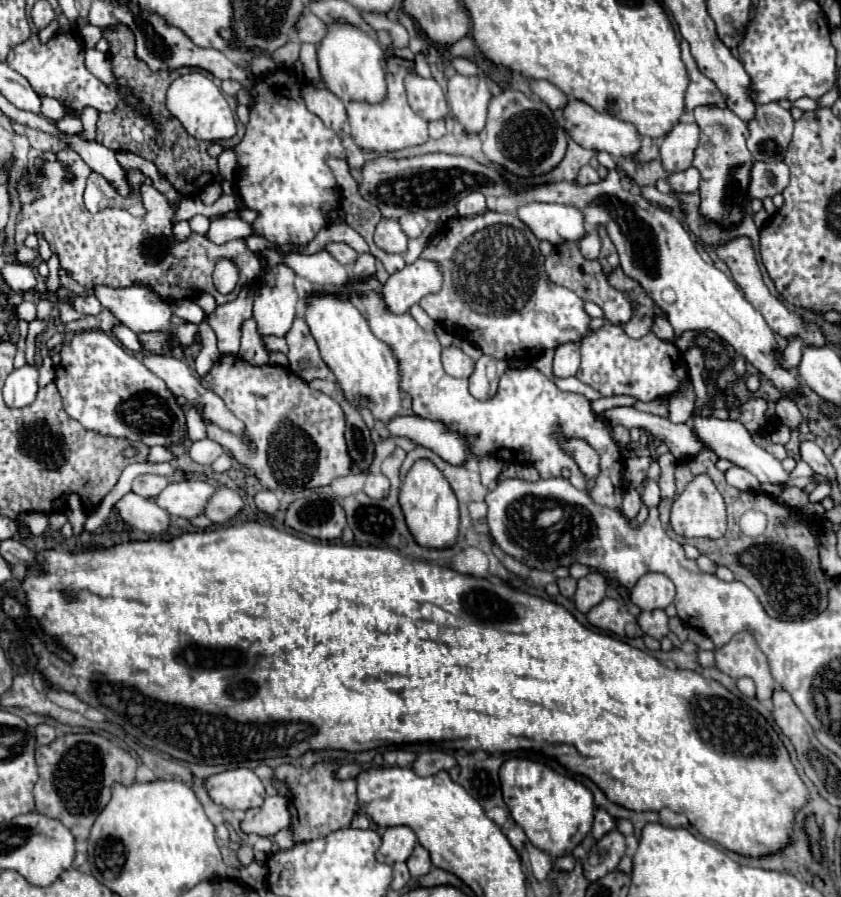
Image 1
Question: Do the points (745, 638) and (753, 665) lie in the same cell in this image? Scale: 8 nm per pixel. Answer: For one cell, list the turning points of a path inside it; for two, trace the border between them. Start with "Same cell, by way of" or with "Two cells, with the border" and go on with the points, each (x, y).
Same cell, by way of (742, 652)

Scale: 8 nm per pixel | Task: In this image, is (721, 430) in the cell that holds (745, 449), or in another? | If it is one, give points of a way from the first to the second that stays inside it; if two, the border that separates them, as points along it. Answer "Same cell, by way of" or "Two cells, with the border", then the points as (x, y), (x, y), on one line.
Same cell, by way of (736, 440)

